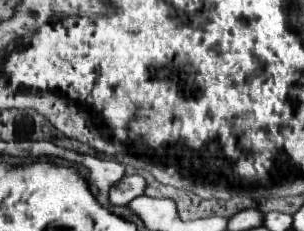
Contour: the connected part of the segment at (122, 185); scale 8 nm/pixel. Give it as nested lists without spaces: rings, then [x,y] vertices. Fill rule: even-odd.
[[[135,174],[135,176],[121,178],[117,182],[117,186],[113,186],[113,190],[109,190],[109,200],[111,200],[111,204],[125,206],[141,194],[145,194],[145,178]]]

